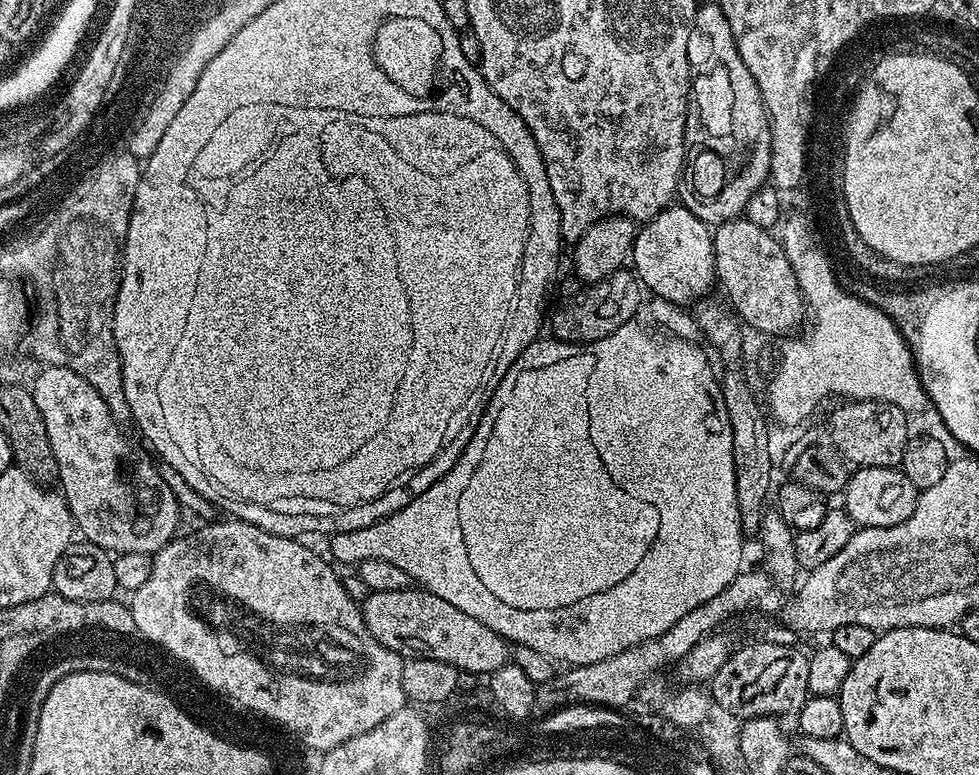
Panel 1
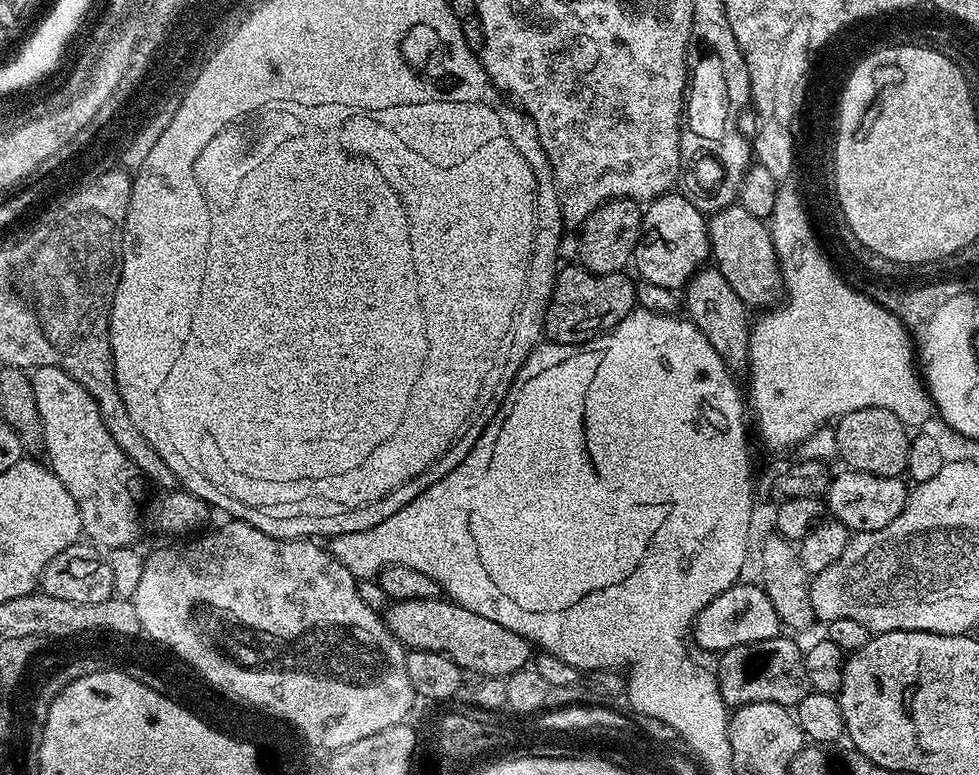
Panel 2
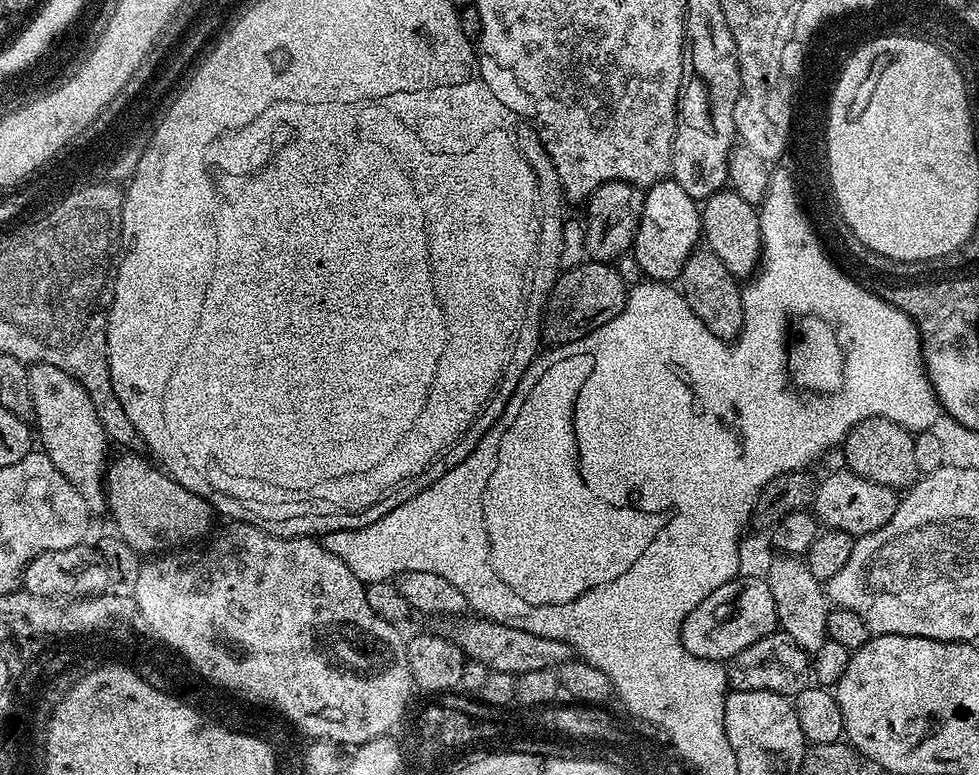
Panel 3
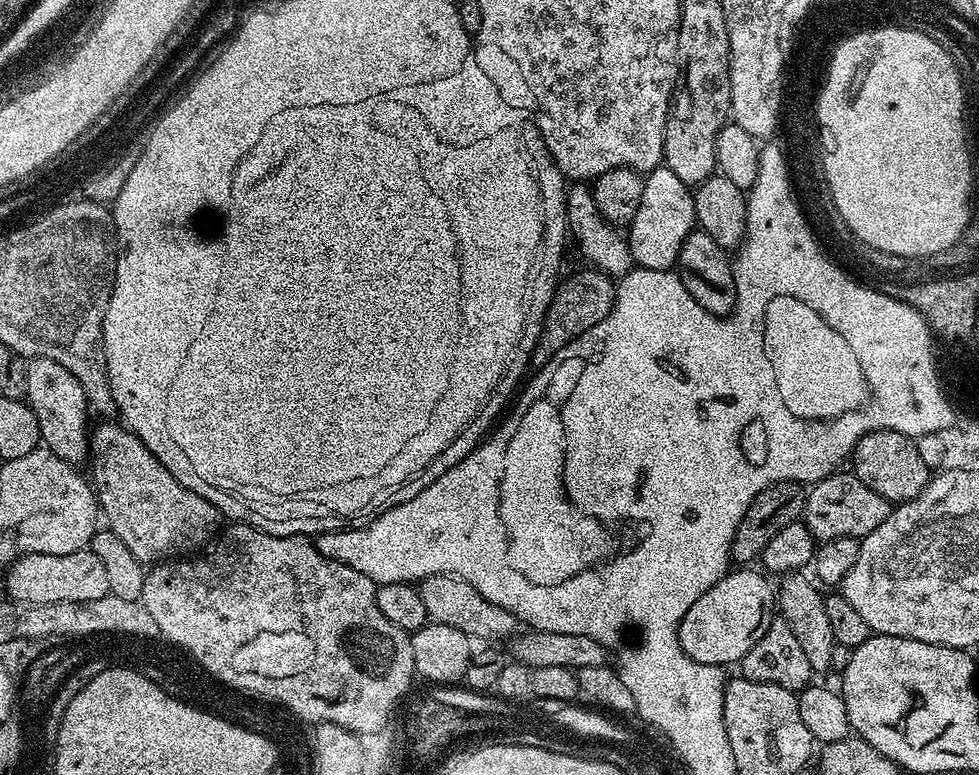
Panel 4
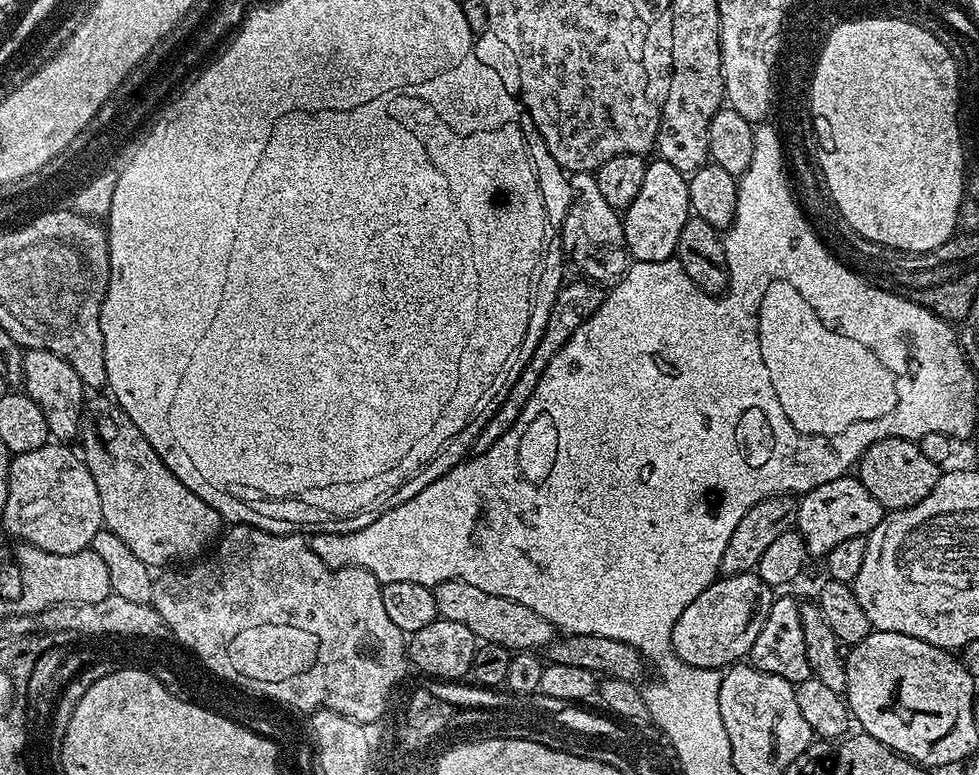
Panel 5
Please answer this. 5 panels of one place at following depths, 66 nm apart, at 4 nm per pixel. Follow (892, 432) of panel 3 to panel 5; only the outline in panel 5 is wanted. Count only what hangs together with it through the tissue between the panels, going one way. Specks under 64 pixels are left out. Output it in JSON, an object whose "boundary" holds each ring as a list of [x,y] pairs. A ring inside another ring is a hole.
{"boundary":[[[897,436],[874,442],[874,446],[864,451],[858,465],[858,479],[862,486],[866,486],[866,490],[870,490],[870,494],[874,494],[886,510],[909,508],[922,502],[922,498],[934,490],[941,474],[941,465],[926,458],[917,441],[903,440]]]}

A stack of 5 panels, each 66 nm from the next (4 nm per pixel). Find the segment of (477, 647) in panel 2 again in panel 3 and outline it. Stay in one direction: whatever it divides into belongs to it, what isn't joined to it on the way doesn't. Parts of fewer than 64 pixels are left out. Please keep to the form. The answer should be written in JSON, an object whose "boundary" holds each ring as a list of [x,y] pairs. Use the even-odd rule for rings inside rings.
{"boundary":[[[464,619],[455,621],[455,644],[464,651],[468,660],[477,660],[493,672],[505,672],[518,678],[523,672],[530,670],[554,670],[560,664],[573,659],[572,648],[566,646],[566,642],[558,642],[556,638],[542,638],[542,634],[530,634],[526,630],[518,630],[514,626],[506,626],[493,620]]]}

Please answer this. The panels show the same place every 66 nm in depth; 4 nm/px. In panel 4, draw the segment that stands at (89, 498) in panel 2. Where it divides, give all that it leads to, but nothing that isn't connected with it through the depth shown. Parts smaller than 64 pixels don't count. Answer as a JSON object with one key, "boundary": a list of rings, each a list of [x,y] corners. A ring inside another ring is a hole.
{"boundary":[[[38,358],[27,361],[26,370],[26,403],[34,410],[40,427],[40,438],[43,447],[48,448],[58,458],[69,460],[79,465],[80,459],[89,455],[90,409],[88,399],[74,374],[50,358]]]}

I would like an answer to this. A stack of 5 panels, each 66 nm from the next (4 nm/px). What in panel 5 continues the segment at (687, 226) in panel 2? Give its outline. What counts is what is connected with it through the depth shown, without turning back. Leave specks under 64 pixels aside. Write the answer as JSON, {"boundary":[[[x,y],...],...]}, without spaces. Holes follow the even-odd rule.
{"boundary":[[[656,158],[648,164],[646,178],[638,189],[638,198],[623,209],[625,244],[628,255],[635,262],[662,262],[677,255],[679,234],[690,217],[688,181],[685,173],[674,170],[670,162]]]}

